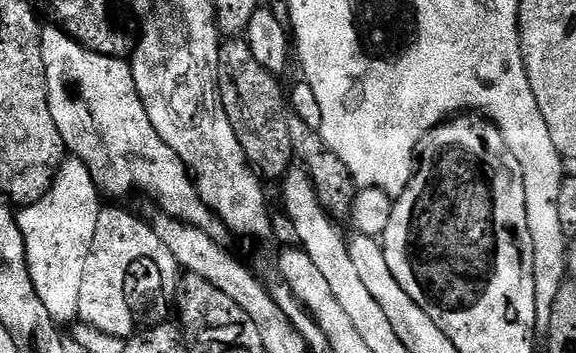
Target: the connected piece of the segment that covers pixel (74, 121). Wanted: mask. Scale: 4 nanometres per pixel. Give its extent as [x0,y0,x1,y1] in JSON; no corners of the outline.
[42,25,227,241]

